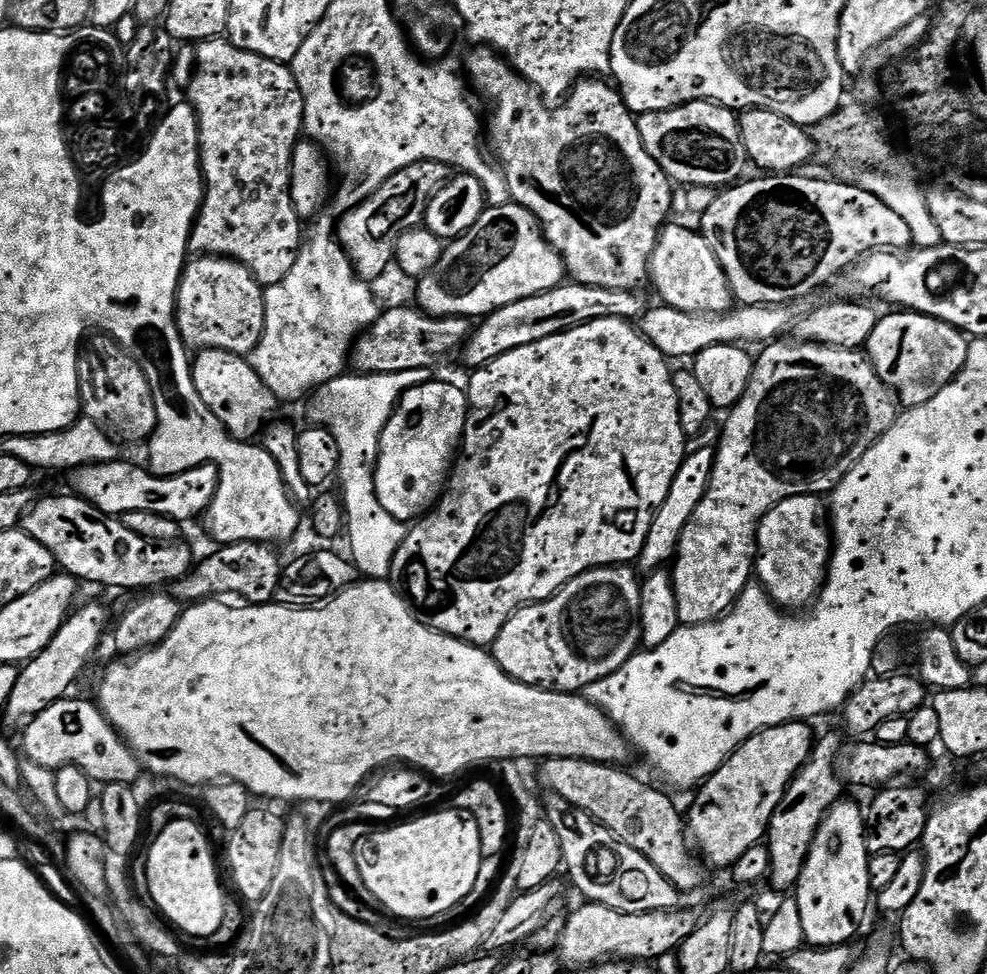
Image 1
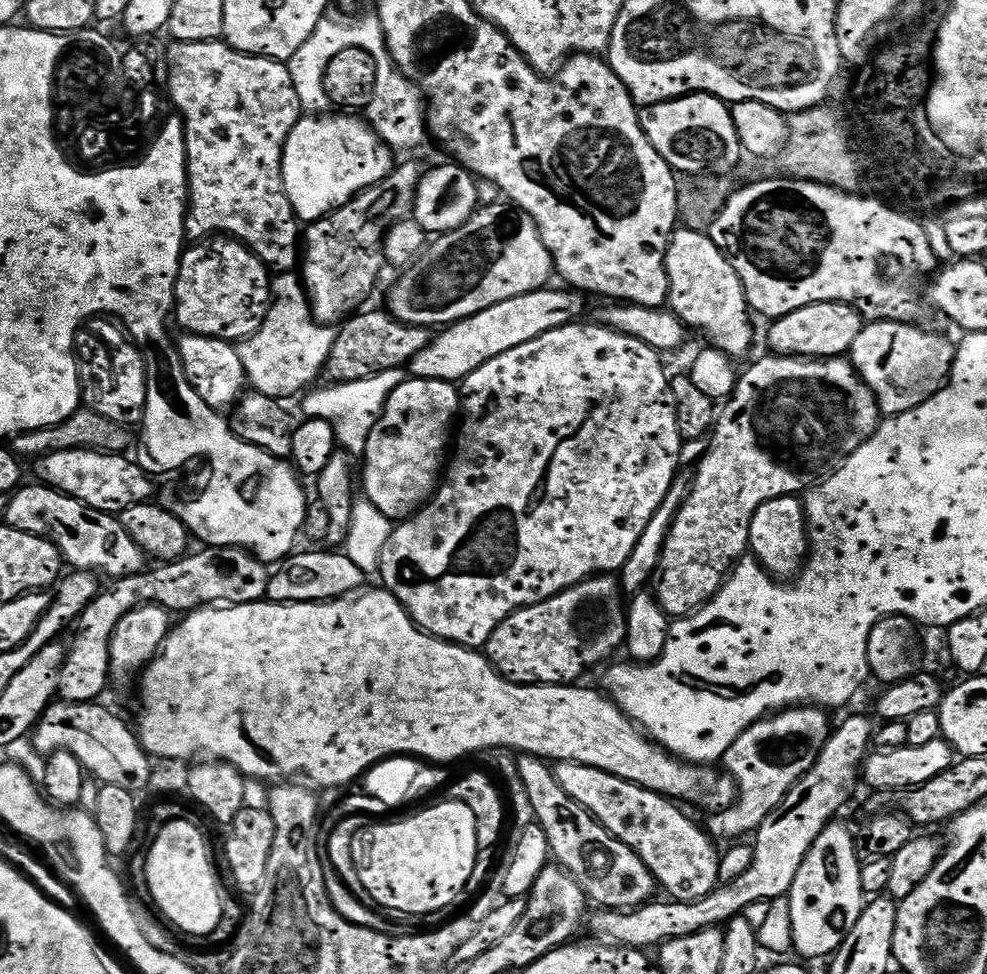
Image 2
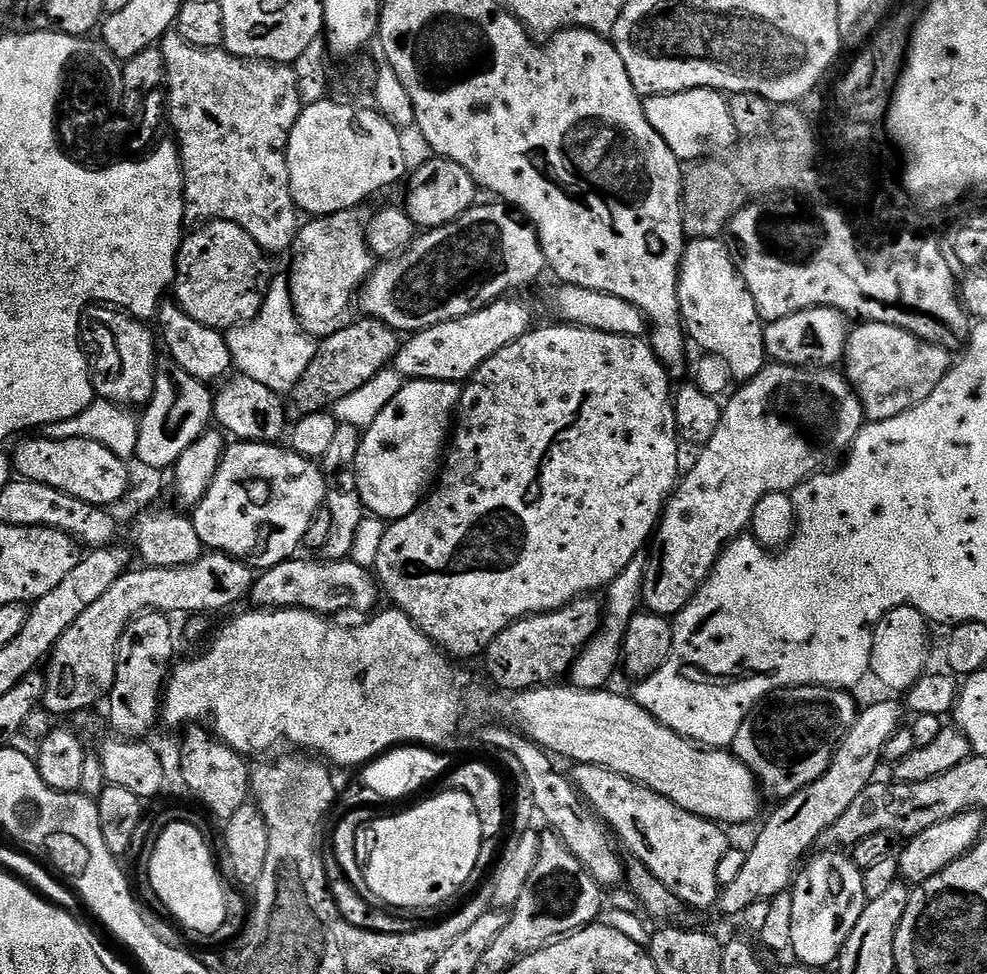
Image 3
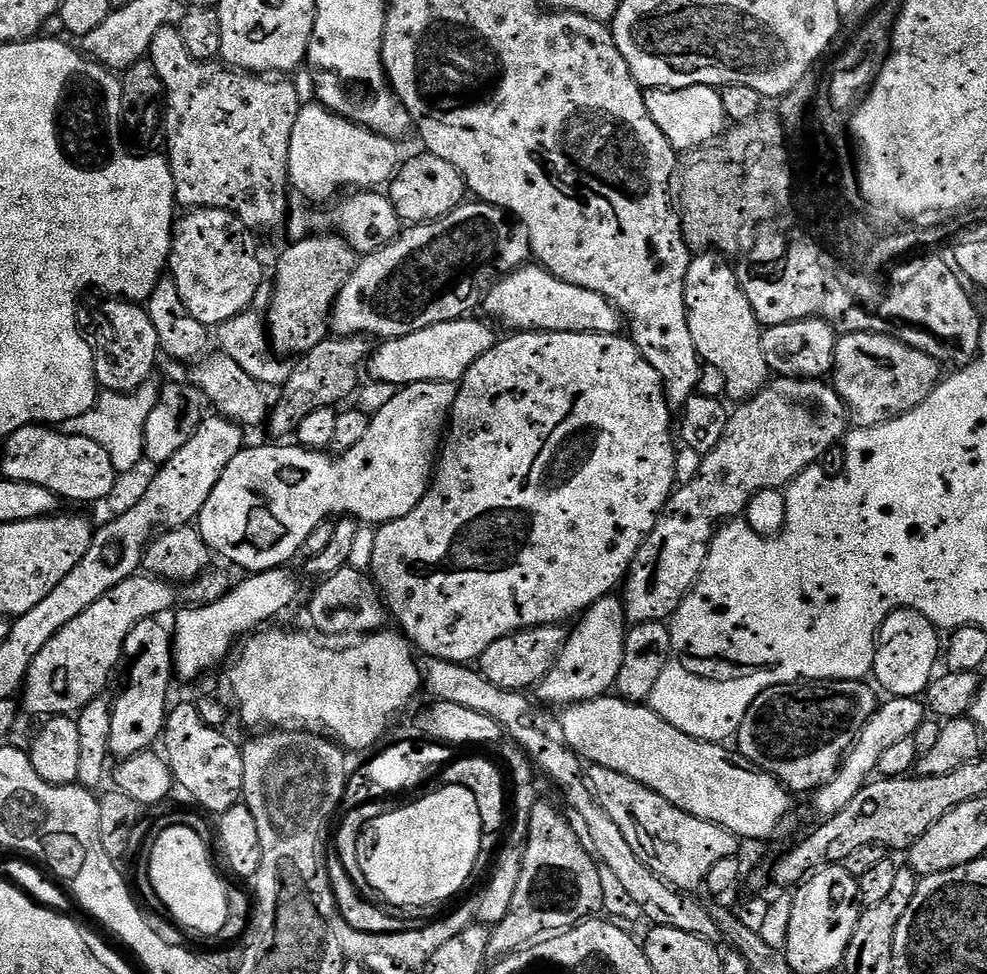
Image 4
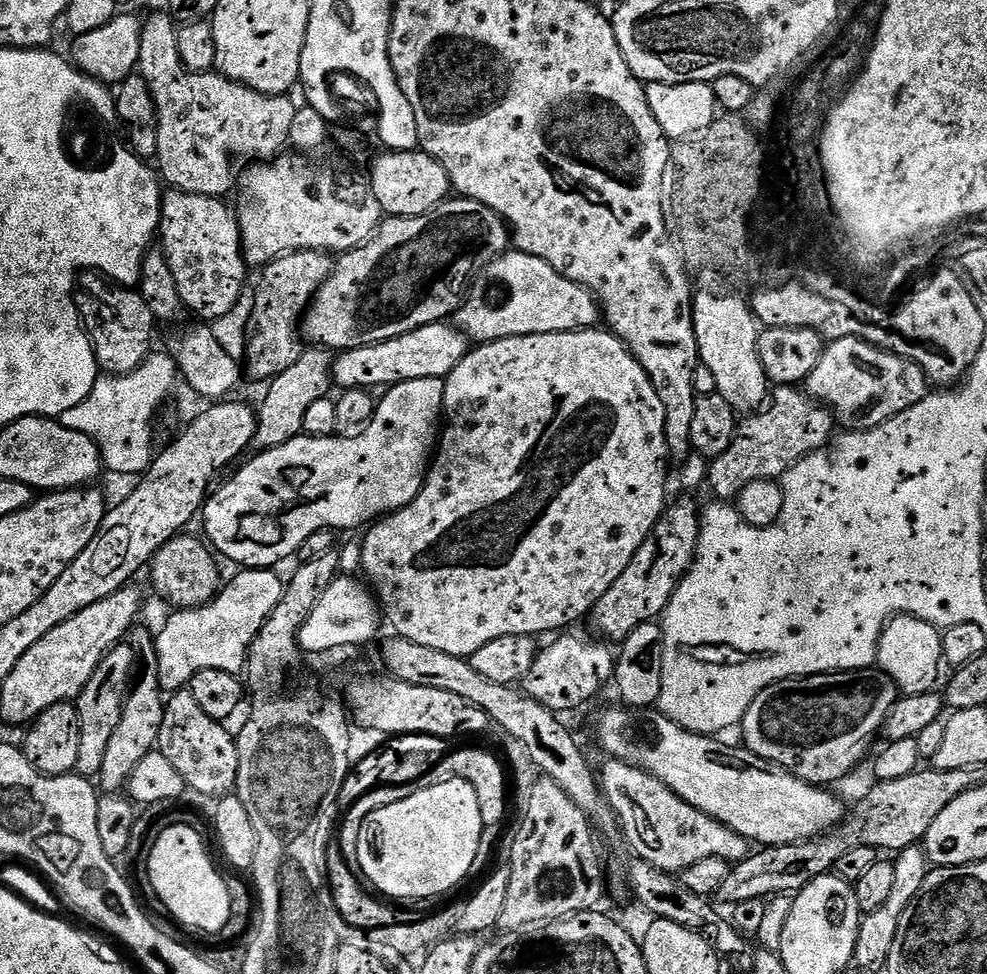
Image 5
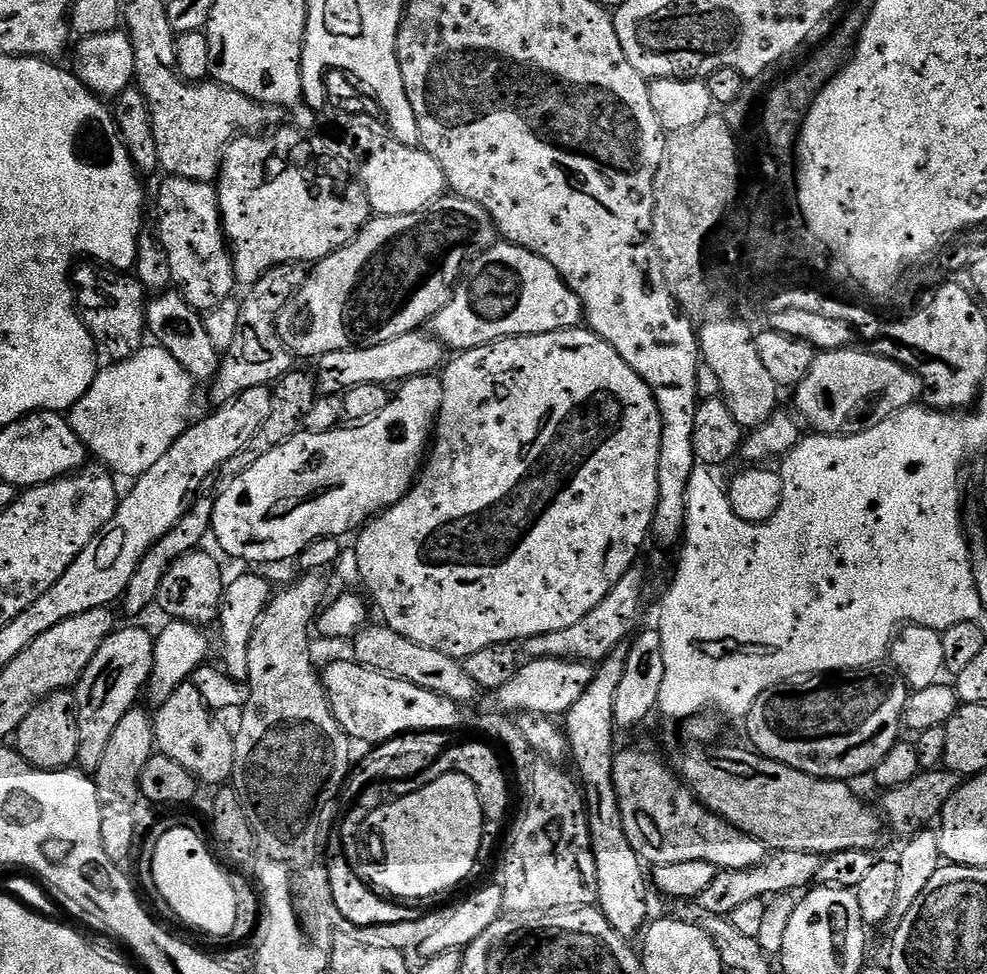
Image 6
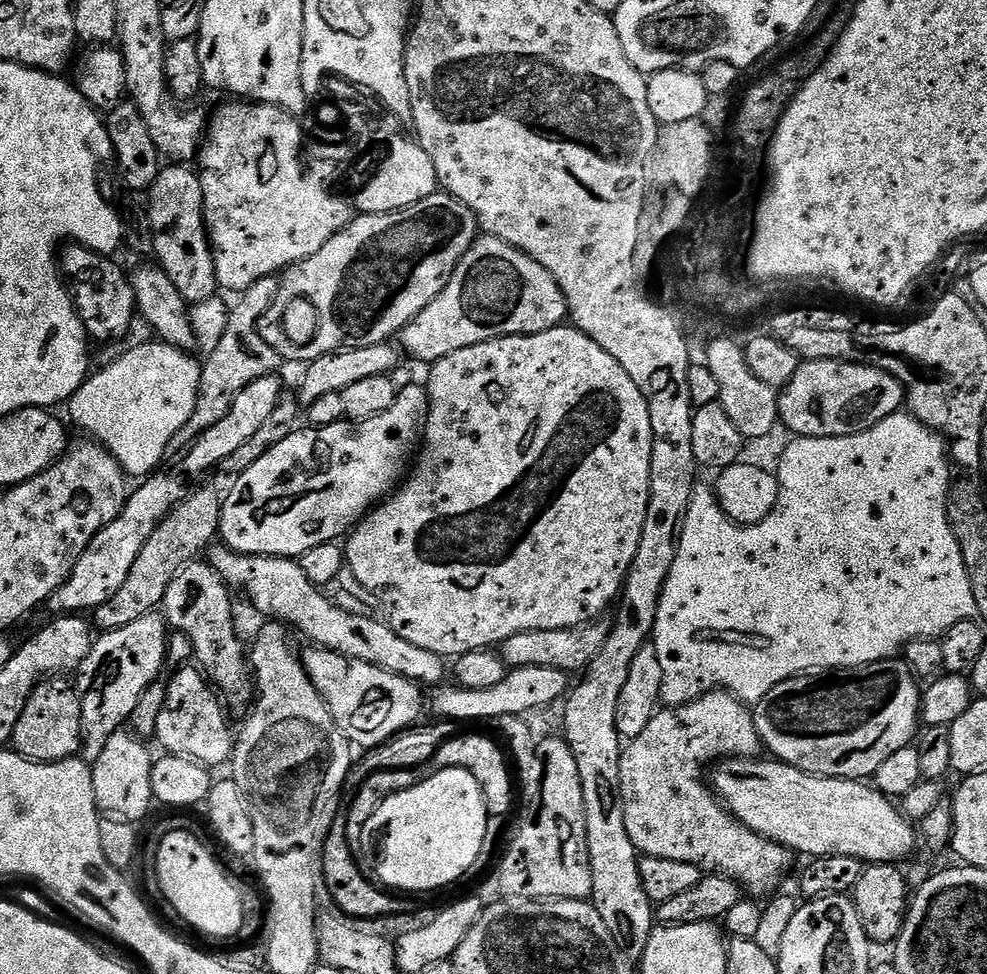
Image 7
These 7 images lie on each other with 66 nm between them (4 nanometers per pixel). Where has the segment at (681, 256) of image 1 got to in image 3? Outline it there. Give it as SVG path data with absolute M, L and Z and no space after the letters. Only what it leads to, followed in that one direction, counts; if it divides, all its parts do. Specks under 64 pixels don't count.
M723 239L687 241L680 263L678 302L687 339L691 343L693 340L701 353L720 358L730 370L733 381L753 380L763 370L766 363L764 324L732 259L732 249Z

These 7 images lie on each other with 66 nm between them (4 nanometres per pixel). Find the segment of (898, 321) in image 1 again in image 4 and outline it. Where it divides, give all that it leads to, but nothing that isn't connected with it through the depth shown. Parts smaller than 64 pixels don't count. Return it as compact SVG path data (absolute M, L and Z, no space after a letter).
M849 332L836 341L834 387L848 405L850 420L857 428L869 428L914 410L942 379L939 360L914 350L909 344L880 332Z

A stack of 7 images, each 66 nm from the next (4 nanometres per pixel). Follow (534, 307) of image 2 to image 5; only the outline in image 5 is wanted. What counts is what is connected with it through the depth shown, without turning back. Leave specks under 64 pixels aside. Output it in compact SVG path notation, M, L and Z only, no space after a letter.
M448 322L422 326L413 332L390 338L386 342L350 348L334 360L334 380L341 389L387 389L394 384L418 378L447 378L470 351L470 341L459 328Z

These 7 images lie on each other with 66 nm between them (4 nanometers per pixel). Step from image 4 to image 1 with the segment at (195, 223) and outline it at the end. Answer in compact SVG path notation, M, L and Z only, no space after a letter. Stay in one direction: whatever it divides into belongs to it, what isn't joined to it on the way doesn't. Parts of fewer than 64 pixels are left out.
M199 256L185 263L176 292L176 325L190 350L218 349L247 357L264 333L264 288L245 264L219 256Z

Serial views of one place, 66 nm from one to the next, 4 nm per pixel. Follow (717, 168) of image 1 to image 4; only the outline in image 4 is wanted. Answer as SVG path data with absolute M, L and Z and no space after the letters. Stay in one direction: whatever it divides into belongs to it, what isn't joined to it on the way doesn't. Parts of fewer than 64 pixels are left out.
M706 86L689 88L646 88L644 89L646 110L654 118L654 126L666 134L672 147L677 150L695 150L713 143L725 131L726 117L720 92Z

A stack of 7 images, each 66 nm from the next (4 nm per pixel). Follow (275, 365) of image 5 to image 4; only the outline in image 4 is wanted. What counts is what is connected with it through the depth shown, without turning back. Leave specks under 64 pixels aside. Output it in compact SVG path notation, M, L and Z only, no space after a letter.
M309 234L289 245L276 264L276 289L272 292L272 305L266 308L266 331L273 353L284 358L299 358L314 350L314 346L323 340L329 339L332 307L336 304L342 286L348 281L349 274L357 266L358 253L339 234Z

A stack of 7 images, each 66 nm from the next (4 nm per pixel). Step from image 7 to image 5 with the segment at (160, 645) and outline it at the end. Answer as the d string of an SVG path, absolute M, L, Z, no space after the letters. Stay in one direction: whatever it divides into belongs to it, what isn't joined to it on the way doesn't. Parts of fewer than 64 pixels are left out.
M121 642L115 648L111 648L102 658L98 670L94 672L94 678L90 680L76 704L80 723L76 772L85 778L99 777L102 762L106 758L108 743L122 718L122 710L124 703L128 700L128 693L134 687L134 677L137 675L136 660L138 661L138 652L131 643Z

